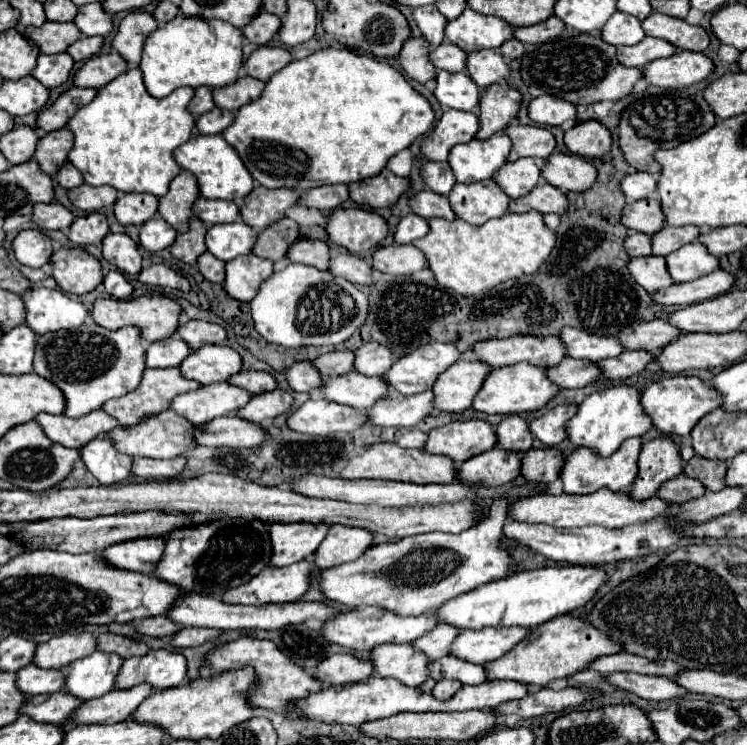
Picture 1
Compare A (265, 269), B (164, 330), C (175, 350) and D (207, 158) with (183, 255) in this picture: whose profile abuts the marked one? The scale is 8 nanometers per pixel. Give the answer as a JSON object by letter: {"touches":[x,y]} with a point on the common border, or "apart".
{"A":"apart","B":"apart","C":"apart","D":"apart"}

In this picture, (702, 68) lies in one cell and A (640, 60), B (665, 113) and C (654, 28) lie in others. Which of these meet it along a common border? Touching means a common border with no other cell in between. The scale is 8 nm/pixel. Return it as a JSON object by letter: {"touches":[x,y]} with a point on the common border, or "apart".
{"A":{"touches":[659,58]},"B":{"touches":[680,89]},"C":{"touches":[691,50]}}

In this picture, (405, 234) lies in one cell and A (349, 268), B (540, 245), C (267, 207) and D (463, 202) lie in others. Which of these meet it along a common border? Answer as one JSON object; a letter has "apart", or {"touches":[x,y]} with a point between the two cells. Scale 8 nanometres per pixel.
{"A":"apart","B":{"touches":[425,234]},"C":"apart","D":"apart"}

